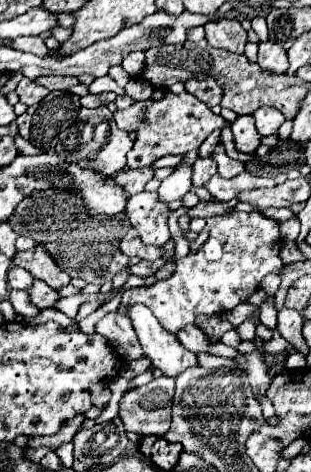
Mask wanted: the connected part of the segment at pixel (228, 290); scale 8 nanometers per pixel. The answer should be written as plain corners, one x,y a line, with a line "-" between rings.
230,211
226,215
193,218
190,230
195,233
207,230
210,239
198,253
190,253
184,259
178,259
176,269
168,279
156,281
150,287
124,291
118,307
120,315
128,315
128,305
142,303
152,313
156,313
156,319
164,325
166,331
176,335
186,325
194,325
200,315
224,315
236,305
248,301
248,297
258,289
260,281
268,273
280,273
284,267
278,255
282,245
280,221
266,217
260,211

